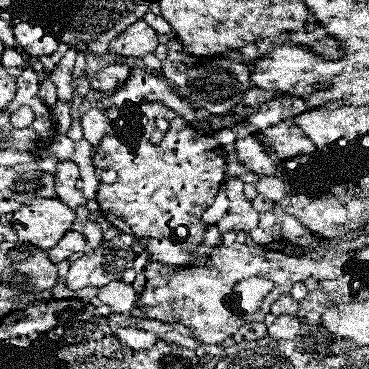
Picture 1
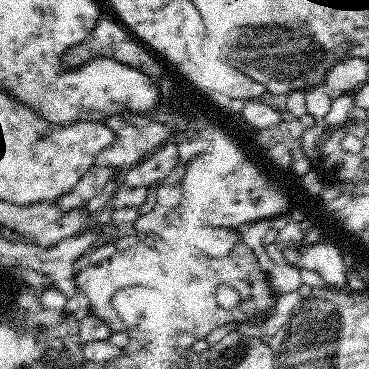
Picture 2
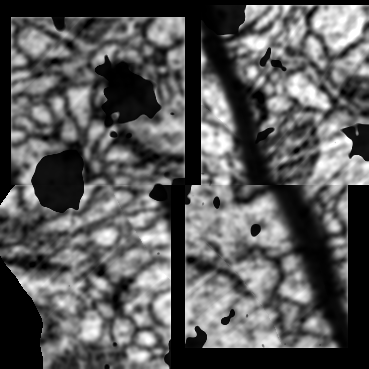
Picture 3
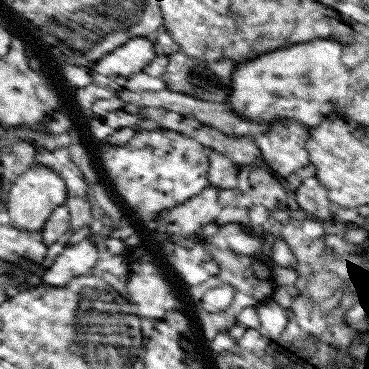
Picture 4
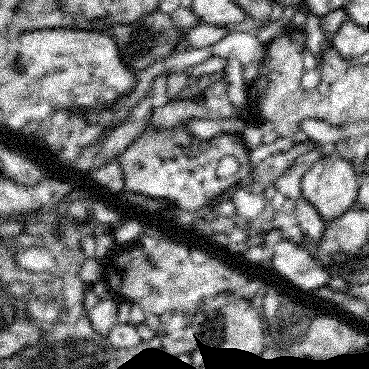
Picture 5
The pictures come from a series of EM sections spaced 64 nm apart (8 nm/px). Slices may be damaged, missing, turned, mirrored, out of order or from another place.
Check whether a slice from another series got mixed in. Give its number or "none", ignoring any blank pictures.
none

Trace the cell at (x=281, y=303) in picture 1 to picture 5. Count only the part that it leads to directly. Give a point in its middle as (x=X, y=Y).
(x=103, y=319)

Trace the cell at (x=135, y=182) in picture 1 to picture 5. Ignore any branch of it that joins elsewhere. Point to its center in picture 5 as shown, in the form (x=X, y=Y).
(x=154, y=164)

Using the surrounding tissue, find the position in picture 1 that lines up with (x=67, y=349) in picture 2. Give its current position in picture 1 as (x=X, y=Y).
(x=309, y=325)

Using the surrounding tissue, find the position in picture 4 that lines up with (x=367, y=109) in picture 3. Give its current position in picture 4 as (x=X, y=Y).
(x=18, y=286)

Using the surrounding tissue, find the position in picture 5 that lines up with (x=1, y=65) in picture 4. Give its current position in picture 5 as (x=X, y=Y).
(x=349, y=66)

